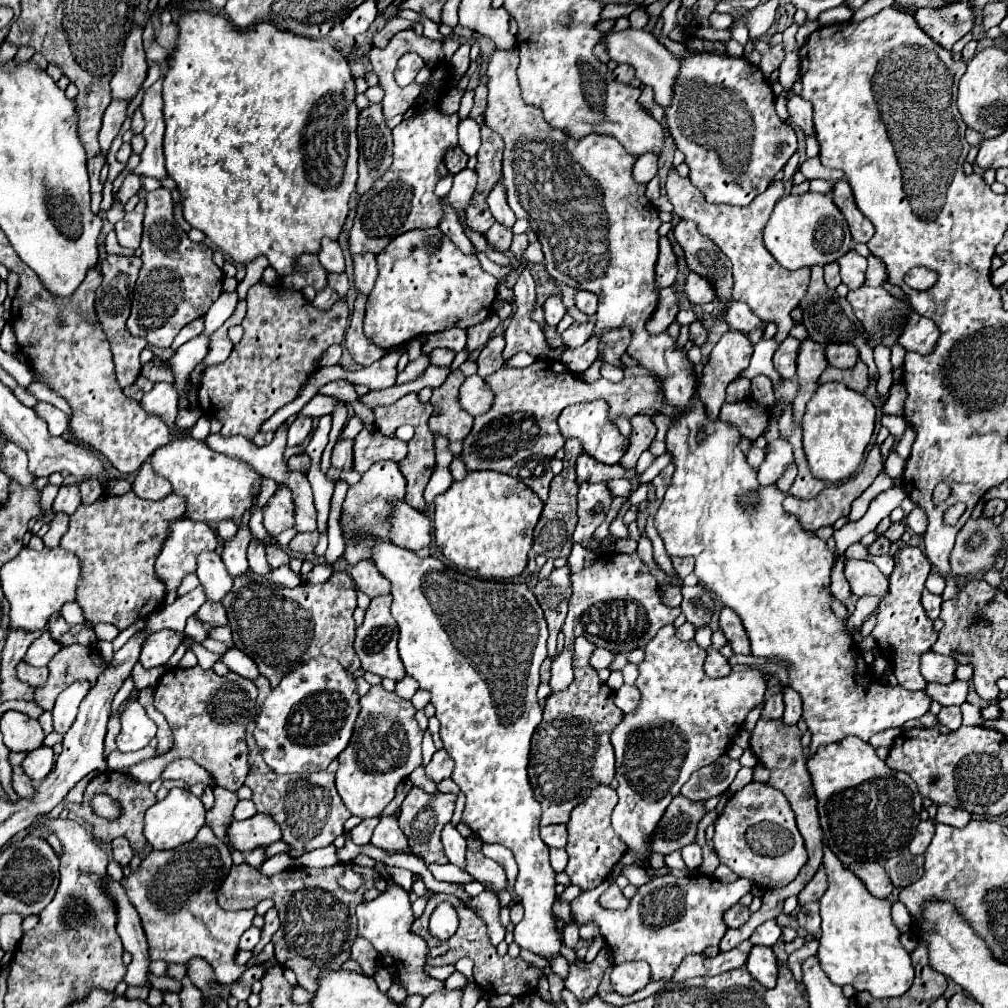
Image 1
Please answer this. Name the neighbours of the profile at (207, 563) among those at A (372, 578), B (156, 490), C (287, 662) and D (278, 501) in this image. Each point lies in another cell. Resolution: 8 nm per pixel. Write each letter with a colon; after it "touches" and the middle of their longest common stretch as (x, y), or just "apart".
A: apart
B: apart
C: touches (228, 590)
D: apart

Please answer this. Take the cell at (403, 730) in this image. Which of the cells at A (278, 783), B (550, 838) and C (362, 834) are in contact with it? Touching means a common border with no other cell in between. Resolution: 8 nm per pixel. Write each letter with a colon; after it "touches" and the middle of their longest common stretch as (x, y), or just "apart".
A: touches (341, 797)
B: apart
C: touches (371, 817)

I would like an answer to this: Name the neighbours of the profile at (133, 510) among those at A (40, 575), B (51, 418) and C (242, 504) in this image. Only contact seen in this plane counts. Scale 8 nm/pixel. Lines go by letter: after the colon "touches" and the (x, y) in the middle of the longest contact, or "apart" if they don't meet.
A: touches (80, 567)
B: apart
C: touches (185, 501)

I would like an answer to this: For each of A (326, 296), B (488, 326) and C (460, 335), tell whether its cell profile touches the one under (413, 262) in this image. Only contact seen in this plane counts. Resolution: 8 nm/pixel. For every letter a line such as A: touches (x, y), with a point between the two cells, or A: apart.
A: apart
B: touches (480, 322)
C: touches (446, 329)

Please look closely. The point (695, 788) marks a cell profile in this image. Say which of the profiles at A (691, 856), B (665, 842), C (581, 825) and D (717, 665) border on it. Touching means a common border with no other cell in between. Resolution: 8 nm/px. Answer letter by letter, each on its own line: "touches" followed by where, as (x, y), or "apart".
A: apart
B: touches (689, 799)
C: apart
D: apart

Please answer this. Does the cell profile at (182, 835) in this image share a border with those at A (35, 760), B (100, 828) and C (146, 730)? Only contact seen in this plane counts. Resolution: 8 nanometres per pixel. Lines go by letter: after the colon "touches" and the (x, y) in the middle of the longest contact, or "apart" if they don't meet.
A: apart
B: touches (143, 822)
C: apart

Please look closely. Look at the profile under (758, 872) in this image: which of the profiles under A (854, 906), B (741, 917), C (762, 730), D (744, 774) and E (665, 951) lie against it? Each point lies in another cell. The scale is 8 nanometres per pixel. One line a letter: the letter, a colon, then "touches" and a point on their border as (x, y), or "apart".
A: apart
B: apart
C: touches (798, 831)
D: touches (743, 787)
E: touches (746, 879)

